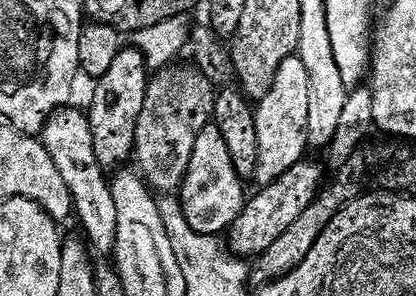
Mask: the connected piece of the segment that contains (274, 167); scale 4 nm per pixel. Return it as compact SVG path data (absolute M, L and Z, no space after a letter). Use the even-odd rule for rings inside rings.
M295 53L286 57L277 67L277 75L270 91L259 100L256 112L258 129L258 164L253 178L259 186L268 186L305 158L307 143L307 117L309 116L309 78L306 68Z

